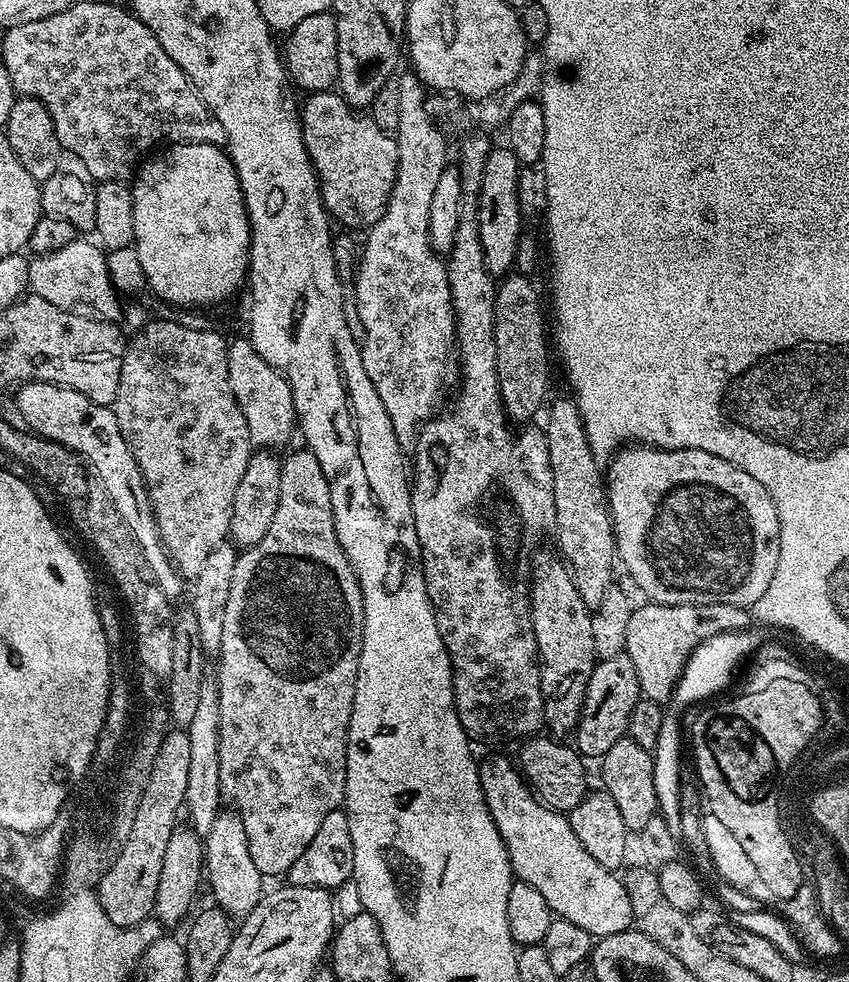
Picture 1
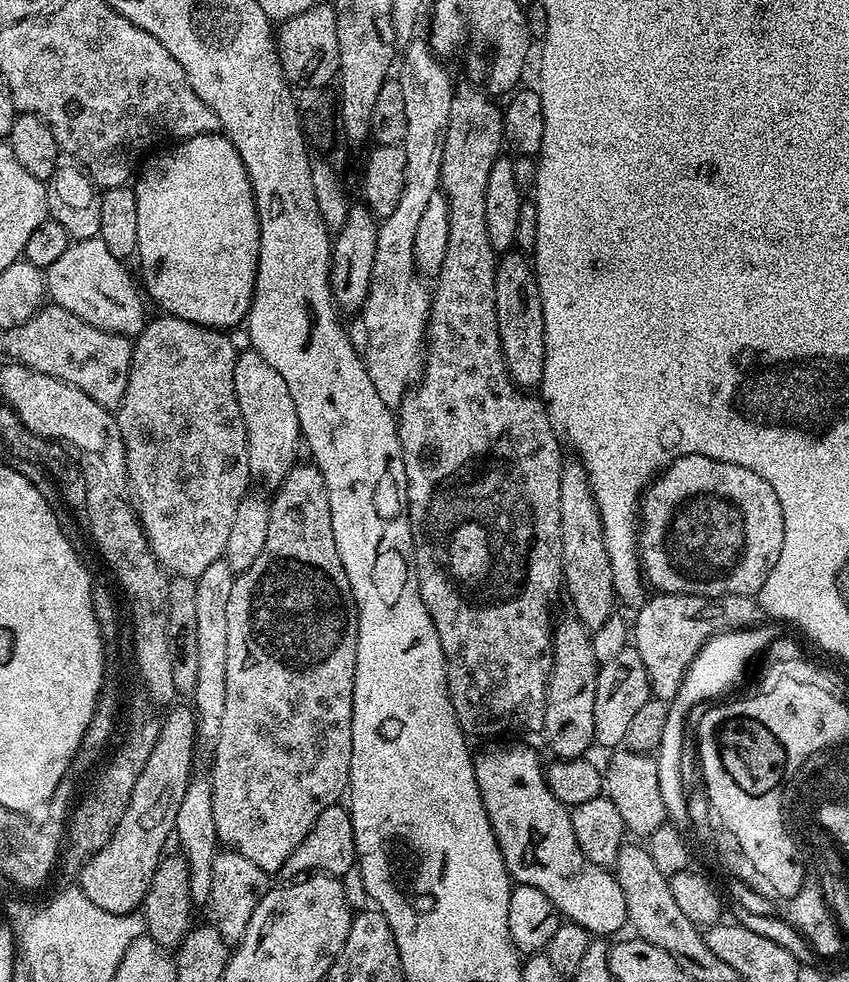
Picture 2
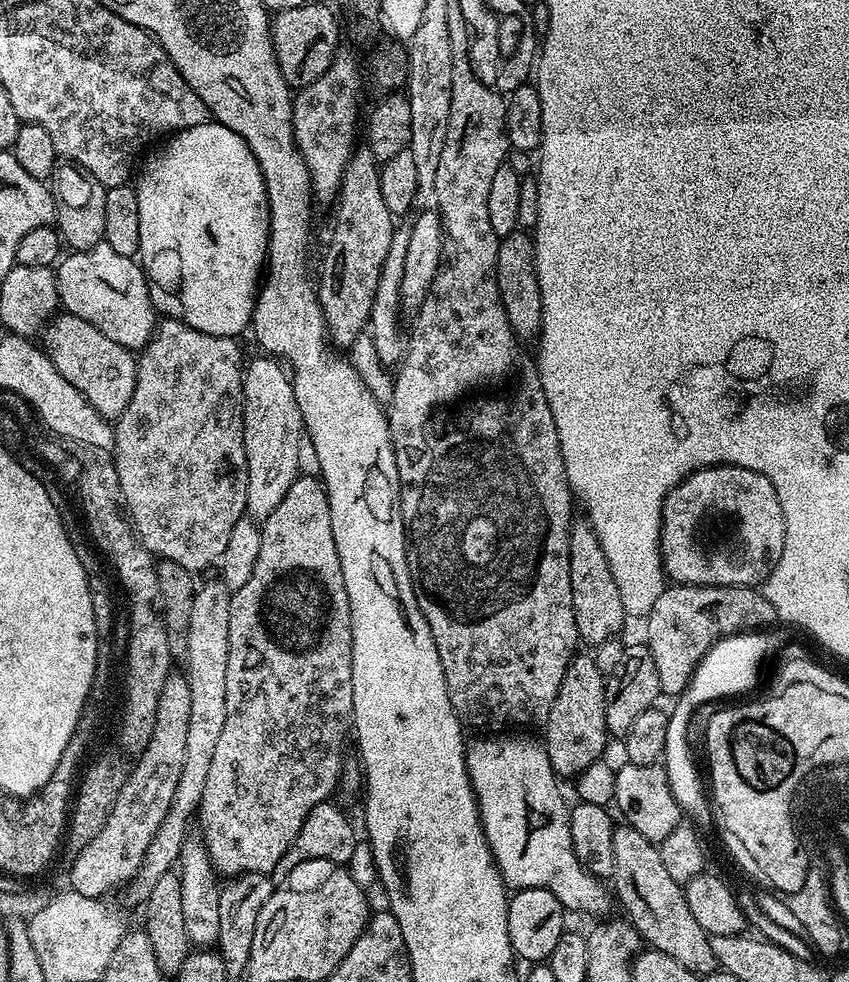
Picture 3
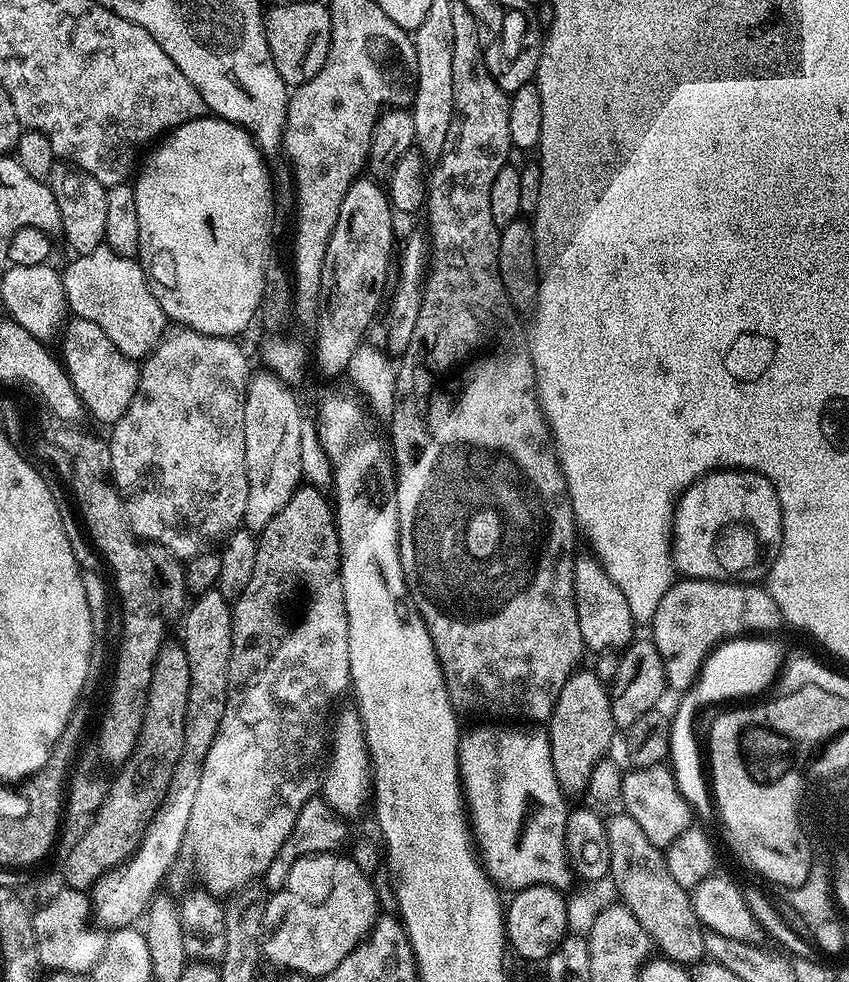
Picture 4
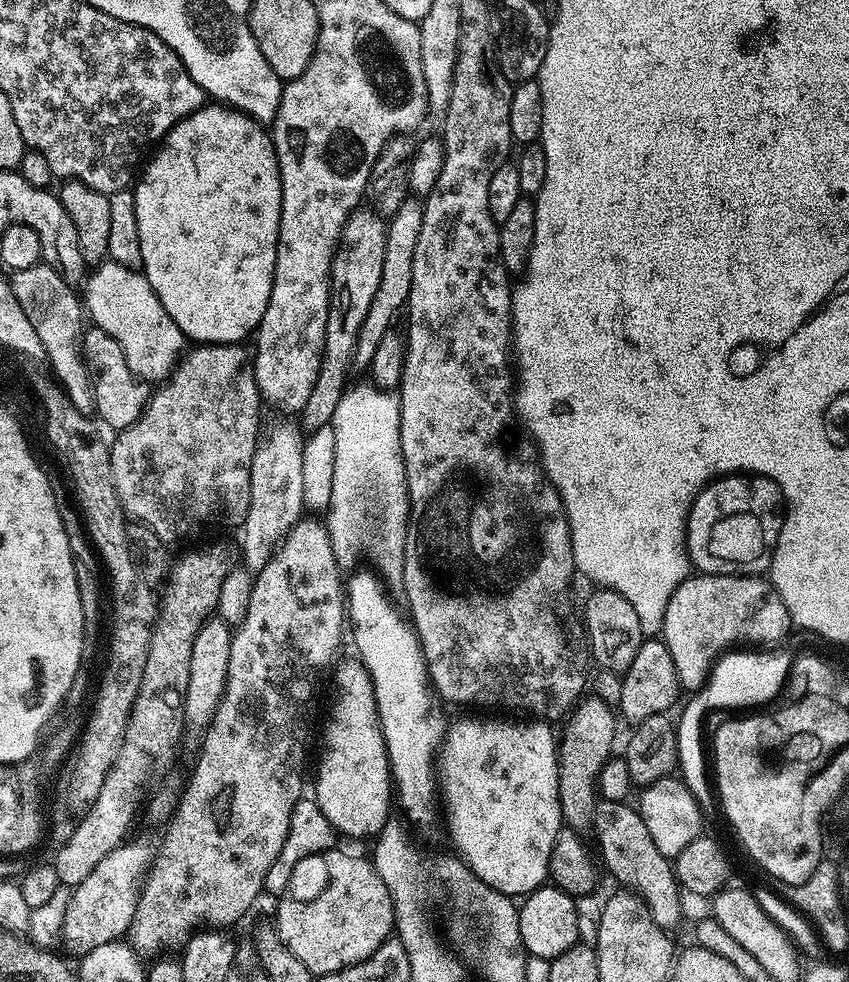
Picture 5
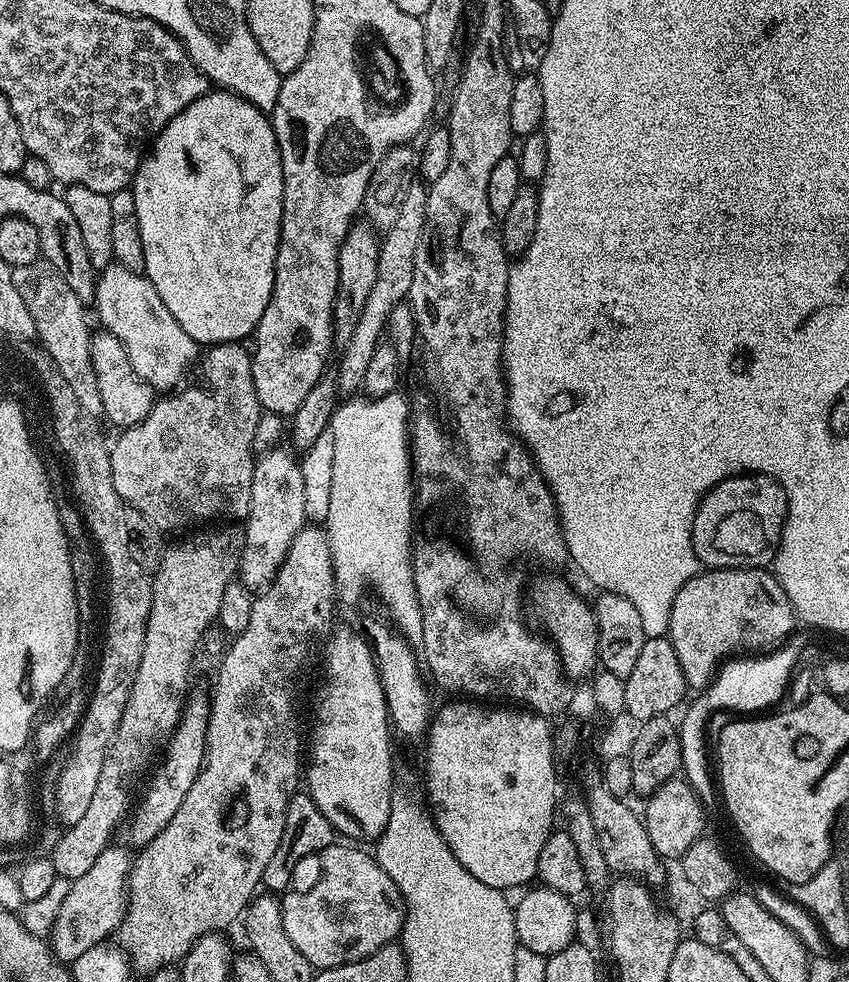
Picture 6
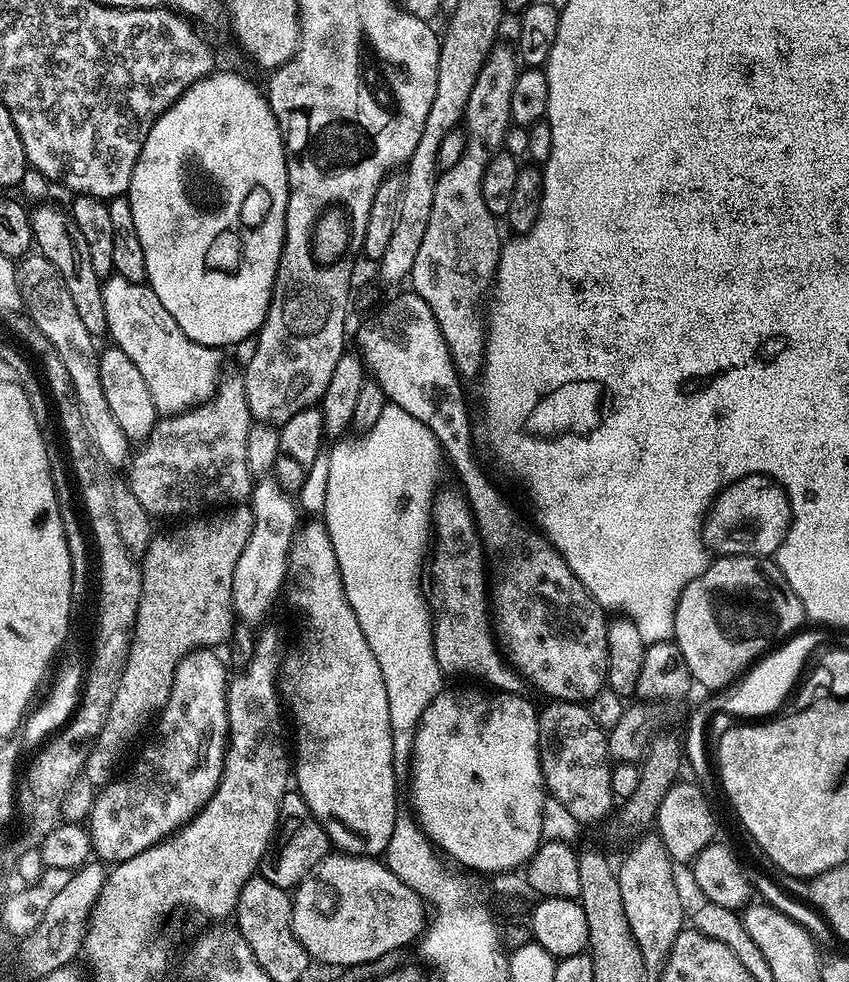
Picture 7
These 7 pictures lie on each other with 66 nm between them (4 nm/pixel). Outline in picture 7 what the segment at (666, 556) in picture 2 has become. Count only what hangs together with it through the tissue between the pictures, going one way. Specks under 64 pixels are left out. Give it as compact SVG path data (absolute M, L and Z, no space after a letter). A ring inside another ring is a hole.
M744 476L721 488L704 518L704 546L716 556L775 557L792 528L792 507L781 481L771 476Z

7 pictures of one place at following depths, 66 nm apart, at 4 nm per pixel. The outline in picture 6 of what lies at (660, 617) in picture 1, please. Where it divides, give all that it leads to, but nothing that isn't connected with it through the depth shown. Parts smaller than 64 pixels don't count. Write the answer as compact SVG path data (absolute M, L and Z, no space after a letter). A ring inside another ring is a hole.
M767 567L704 570L678 590L666 635L678 654L678 662L682 662L689 689L707 688L725 658L783 645L793 635L797 614L779 579L768 571Z

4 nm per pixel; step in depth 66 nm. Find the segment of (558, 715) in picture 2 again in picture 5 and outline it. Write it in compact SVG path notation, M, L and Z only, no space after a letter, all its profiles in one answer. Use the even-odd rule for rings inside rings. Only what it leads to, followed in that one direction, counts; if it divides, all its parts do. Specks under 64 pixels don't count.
M588 694L573 707L563 724L564 733L559 733L556 749L560 815L567 827L577 830L591 829L598 811L597 784L600 771L613 755L612 743L616 737L618 716L613 705L602 702L594 694Z

